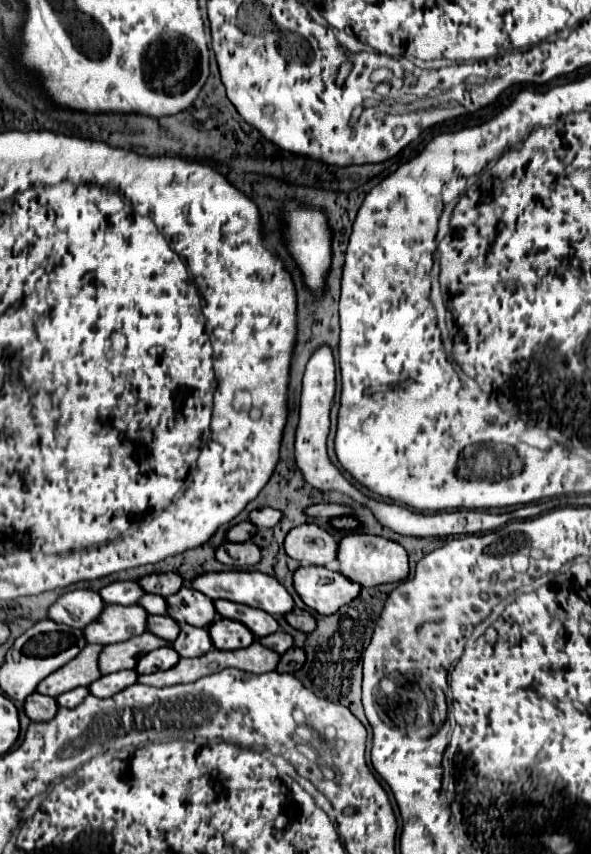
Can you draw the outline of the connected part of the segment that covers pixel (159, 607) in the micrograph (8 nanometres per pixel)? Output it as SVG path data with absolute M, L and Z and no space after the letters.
M147 593L139 603L153 615L165 615L167 613L167 601L163 597L159 597L159 595Z

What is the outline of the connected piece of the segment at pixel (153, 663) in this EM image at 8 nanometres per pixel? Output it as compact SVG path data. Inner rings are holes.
M161 647L161 649L155 649L147 655L143 655L137 663L137 673L143 675L143 673L155 673L155 671L163 671L163 669L171 669L173 665L177 665L179 661L179 653L173 649L173 647Z

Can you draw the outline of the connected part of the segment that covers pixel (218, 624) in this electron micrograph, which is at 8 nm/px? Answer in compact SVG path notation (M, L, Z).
M231 619L213 621L209 633L217 649L241 649L255 641L255 635L249 633L249 629L243 623Z

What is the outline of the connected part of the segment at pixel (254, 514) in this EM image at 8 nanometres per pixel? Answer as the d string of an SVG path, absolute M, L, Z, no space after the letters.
M271 507L251 511L251 523L257 527L275 527L281 519L283 519L283 513Z

